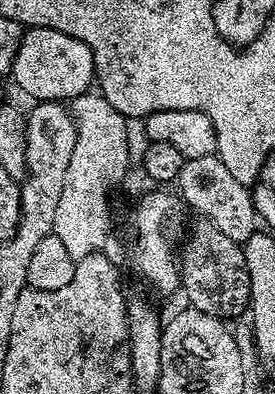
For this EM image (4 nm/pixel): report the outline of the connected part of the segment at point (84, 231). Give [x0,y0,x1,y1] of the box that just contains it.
[52,93,130,261]

